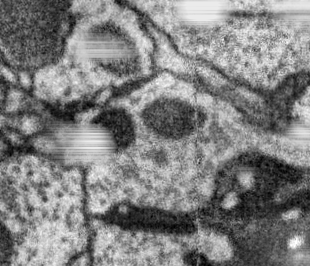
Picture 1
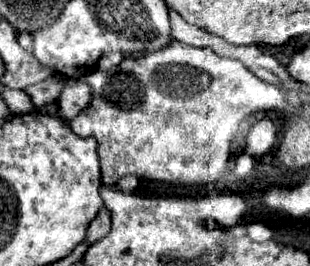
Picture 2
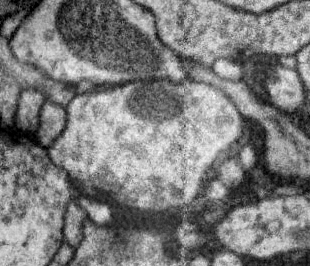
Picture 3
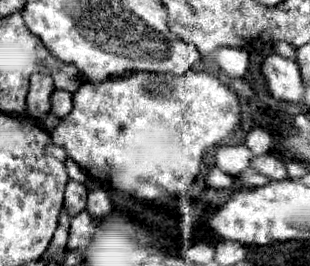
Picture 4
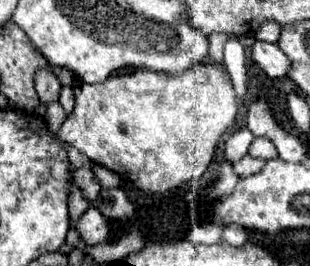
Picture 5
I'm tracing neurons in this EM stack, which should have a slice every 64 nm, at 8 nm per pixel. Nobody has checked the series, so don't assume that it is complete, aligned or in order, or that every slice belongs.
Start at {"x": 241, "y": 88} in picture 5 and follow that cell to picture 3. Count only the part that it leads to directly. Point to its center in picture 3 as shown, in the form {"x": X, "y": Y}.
{"x": 229, "y": 70}

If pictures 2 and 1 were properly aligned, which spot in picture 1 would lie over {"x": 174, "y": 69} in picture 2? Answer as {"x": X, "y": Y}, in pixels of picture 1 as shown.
{"x": 164, "y": 106}

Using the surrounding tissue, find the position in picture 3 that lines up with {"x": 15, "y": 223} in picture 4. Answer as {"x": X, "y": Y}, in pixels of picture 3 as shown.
{"x": 13, "y": 242}

